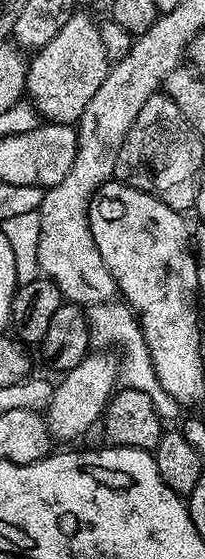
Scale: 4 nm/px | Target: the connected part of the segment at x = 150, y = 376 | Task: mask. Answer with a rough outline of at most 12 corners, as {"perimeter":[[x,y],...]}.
{"perimeter":[[124,301],[88,308],[97,349],[114,343],[119,383],[151,397],[163,421],[182,404],[159,385],[141,324]]}

